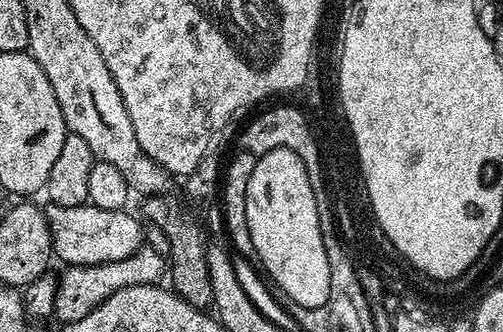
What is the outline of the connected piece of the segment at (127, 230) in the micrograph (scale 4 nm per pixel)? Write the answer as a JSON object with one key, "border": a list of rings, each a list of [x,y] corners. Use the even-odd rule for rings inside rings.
{"border":[[[53,206],[46,210],[48,227],[52,233],[52,252],[57,259],[64,261],[65,267],[93,266],[110,264],[114,260],[126,260],[145,245],[145,227],[141,219],[128,214],[127,209],[107,210],[83,206]]]}

